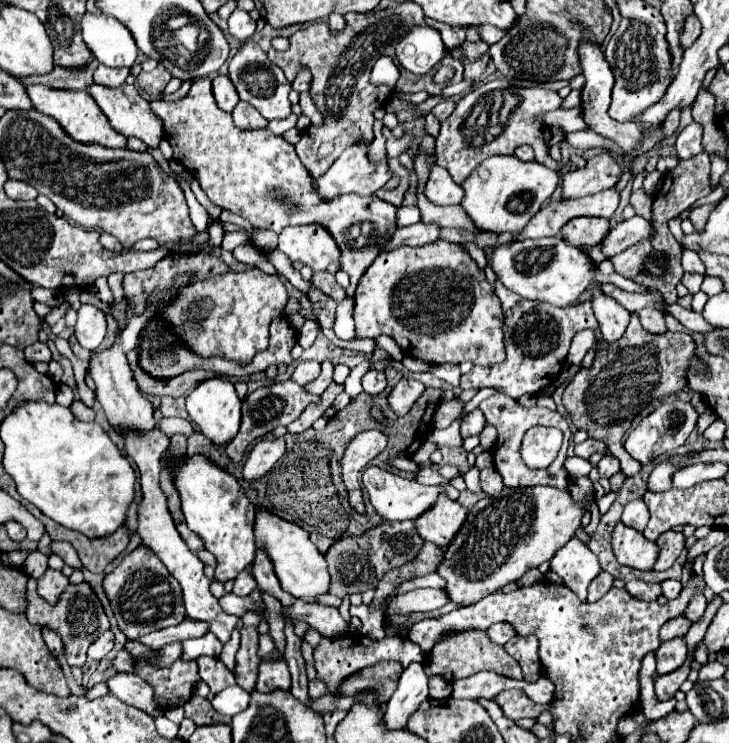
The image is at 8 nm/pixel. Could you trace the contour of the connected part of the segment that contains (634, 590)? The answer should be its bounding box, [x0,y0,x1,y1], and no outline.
[626,580,662,600]

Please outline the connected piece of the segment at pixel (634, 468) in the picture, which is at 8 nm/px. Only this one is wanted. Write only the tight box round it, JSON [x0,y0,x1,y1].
[562,314,704,476]

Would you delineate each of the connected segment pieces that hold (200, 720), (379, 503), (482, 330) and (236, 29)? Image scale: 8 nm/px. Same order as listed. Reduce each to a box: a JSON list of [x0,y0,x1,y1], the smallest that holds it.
[[184,696,232,726],[362,466,446,522],[354,240,504,366],[228,8,256,40]]

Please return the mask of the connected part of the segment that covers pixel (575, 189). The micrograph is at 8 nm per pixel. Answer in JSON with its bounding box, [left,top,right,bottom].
[562,152,622,198]

